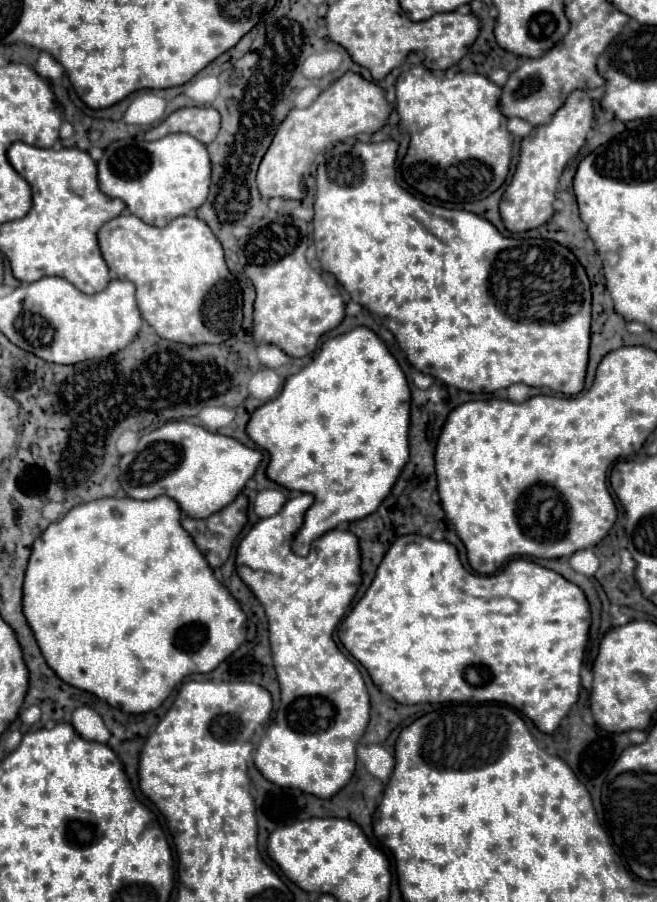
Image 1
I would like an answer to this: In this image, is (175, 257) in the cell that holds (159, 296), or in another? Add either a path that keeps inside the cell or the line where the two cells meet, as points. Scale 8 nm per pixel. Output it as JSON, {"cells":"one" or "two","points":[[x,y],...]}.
{"cells":"one","points":[[176,279]]}

